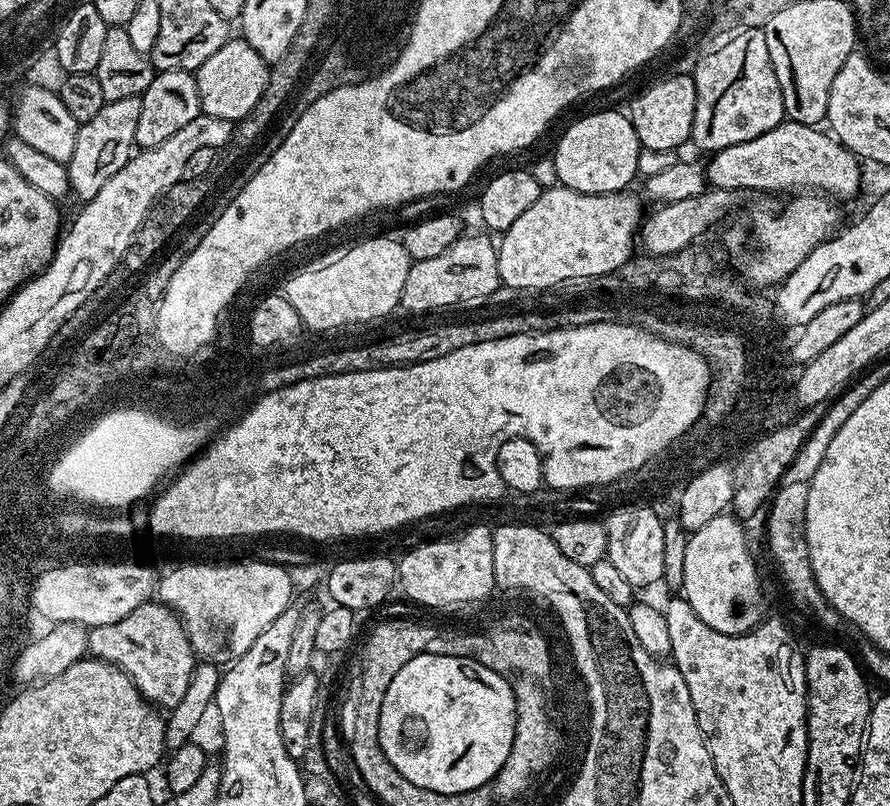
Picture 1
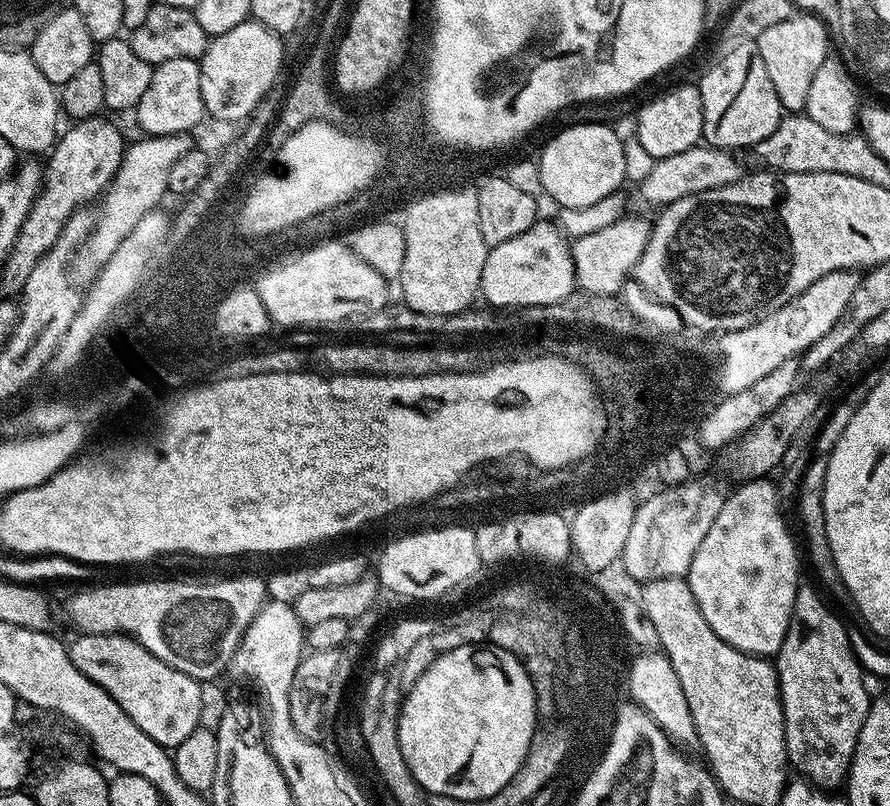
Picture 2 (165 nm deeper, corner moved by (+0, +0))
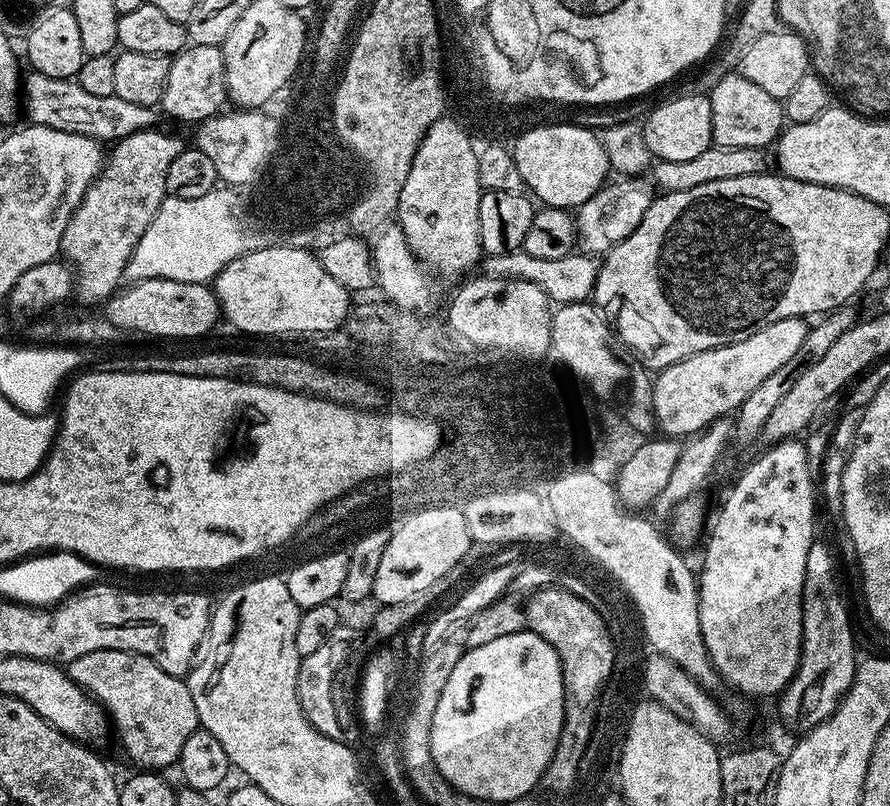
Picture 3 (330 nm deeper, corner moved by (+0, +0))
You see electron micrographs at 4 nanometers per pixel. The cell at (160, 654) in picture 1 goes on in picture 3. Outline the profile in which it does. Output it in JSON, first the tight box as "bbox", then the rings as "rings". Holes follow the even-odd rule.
{"bbox":[66,648,200,770],"rings":[[[113,648],[94,650],[66,666],[69,678],[99,702],[130,759],[144,770],[168,770],[179,761],[182,746],[200,723],[187,683],[166,674],[150,658]]]}

